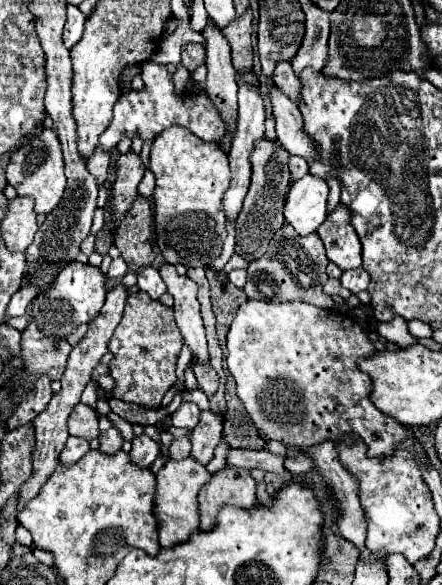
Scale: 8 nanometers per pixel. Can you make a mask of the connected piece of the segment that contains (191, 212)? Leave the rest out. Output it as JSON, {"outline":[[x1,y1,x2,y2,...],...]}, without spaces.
{"outline":[[165,128,153,140,149,168,155,174,155,234,157,246,169,264,185,264,187,268,209,266,219,254,227,238,223,194,229,188,229,160,217,142,205,142,187,128]]}

